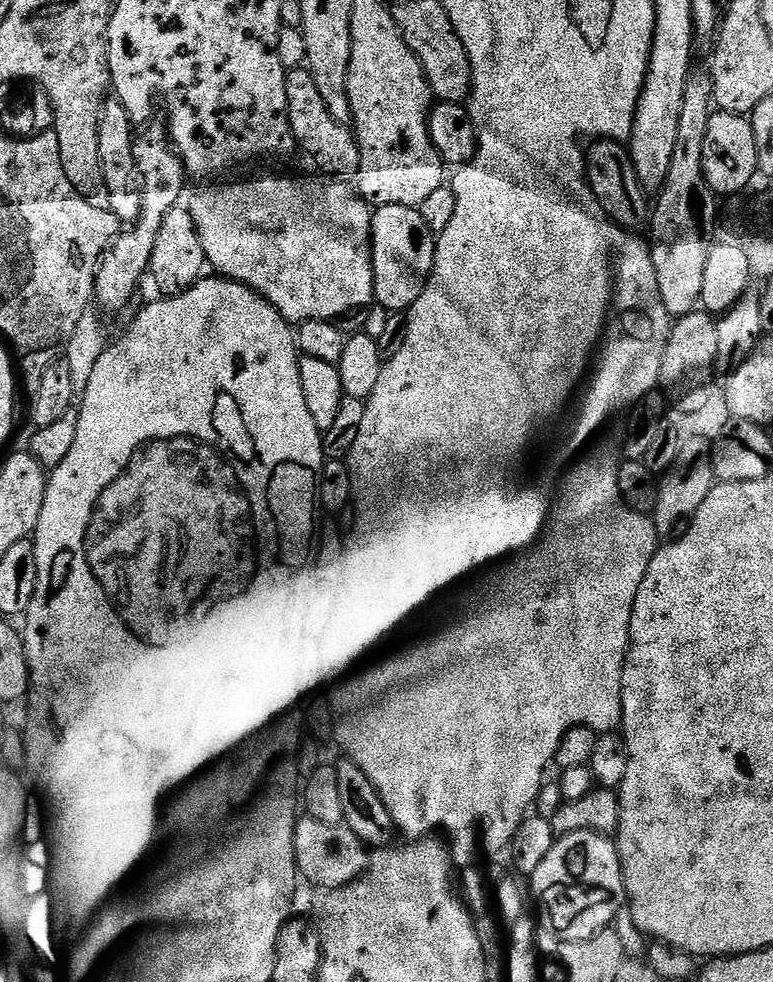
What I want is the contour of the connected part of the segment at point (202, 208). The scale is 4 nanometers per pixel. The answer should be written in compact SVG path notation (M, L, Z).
M264 176L261 180L252 180L249 184L224 184L221 188L204 188L201 192L196 192L192 196L192 201L186 204L188 213L194 218L194 226L198 230L198 238L202 242L202 250L204 251L204 259L209 265L212 264L217 273L220 273L223 277L231 280L236 280L240 284L247 284L248 287L254 289L256 293L268 300L276 309L281 312L284 319L289 322L299 322L301 320L319 319L319 320L330 320L335 321L336 316L344 316L347 312L356 312L359 308L364 308L369 303L370 305L374 300L374 274L372 273L372 214L373 209L370 207L369 201L365 200L360 195L359 191L355 187L347 188L345 181L340 178L320 178L324 180L307 180L306 177L300 176L295 180L292 176Z

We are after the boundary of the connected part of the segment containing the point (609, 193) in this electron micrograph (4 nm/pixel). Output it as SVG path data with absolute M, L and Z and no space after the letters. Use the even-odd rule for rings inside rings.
M597 139L587 145L586 184L587 187L588 184L592 187L597 200L595 203L599 205L613 225L635 230L649 223L649 193L640 184L638 174L634 170L631 151L621 141Z

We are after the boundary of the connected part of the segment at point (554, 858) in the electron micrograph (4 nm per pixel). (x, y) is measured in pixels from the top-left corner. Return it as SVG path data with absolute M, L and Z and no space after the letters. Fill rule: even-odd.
M571 832L565 836L560 836L559 839L553 843L550 854L546 854L546 858L544 858L538 866L538 870L531 873L530 880L532 880L532 884L530 883L530 888L534 893L535 899L536 896L538 899L540 899L540 904L542 907L544 907L545 914L548 915L549 921L547 920L547 923L557 936L566 940L593 940L597 934L611 929L613 925L615 925L612 923L615 922L616 915L618 915L623 908L625 911L626 905L629 903L628 886L626 884L626 878L624 877L624 864L620 861L620 849L617 841L613 839L611 835L602 832Z

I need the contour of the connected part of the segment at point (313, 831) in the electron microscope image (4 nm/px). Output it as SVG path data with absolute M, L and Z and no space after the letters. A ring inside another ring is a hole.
M310 815L296 821L294 854L299 875L323 890L335 890L353 884L364 875L370 863L369 849L360 841L358 834L344 824L318 822Z

